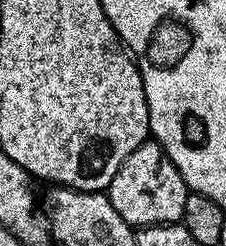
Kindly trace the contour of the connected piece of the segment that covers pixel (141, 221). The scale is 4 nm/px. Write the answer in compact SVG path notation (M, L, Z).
M148 139L129 155L129 159L125 159L125 163L121 163L105 192L113 203L113 211L117 211L125 223L133 227L146 227L182 222L189 190L185 179L181 179L181 171L173 167L169 155L158 141Z

